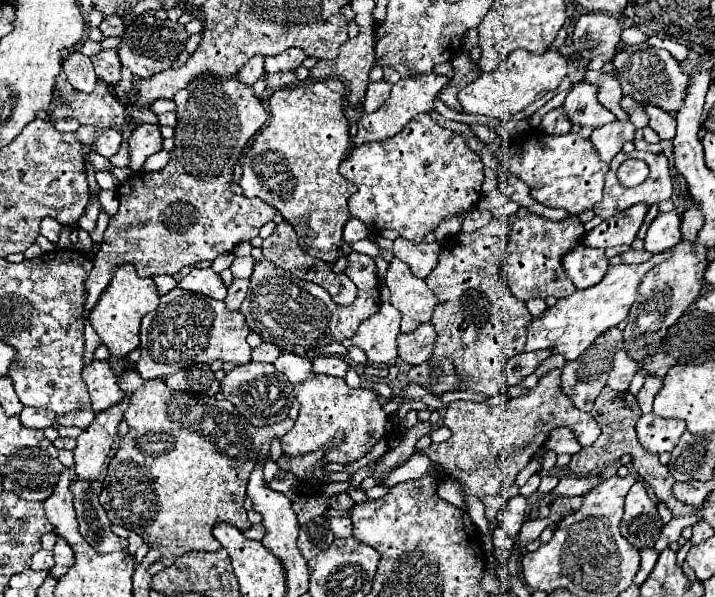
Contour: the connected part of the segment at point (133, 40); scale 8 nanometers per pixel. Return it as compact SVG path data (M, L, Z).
M143 13L141 17L135 17L127 27L125 33L121 35L121 45L119 45L119 59L121 65L127 67L133 75L137 77L149 77L157 71L169 69L175 61L175 57L185 49L185 41L187 41L187 31L185 27L181 27L179 23L173 23L169 19L159 19L153 15Z

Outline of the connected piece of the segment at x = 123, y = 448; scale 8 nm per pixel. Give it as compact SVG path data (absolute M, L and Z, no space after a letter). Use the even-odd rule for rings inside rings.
M135 369L121 375L119 387L129 395L129 407L123 415L129 425L129 433L121 439L121 445L107 467L103 491L99 495L109 521L113 525L129 527L141 535L151 549L161 553L159 561L165 567L173 565L173 561L187 551L217 551L219 543L215 543L211 533L215 523L225 521L235 525L239 531L249 529L251 523L243 507L249 473L257 461L265 461L269 457L271 439L283 437L293 427L293 421L283 419L275 425L253 427L229 401L197 397L195 393L177 393L169 389L163 379L145 381Z

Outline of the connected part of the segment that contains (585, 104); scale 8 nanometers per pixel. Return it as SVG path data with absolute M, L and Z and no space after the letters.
M583 81L571 85L565 97L563 109L571 125L597 129L597 127L603 127L605 123L615 121L615 115L597 101L597 87Z

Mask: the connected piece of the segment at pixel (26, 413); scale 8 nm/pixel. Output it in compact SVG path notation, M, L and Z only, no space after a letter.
M23 407L19 419L25 427L33 427L33 429L45 429L51 427L55 423L55 413L49 409L37 409L37 407Z

